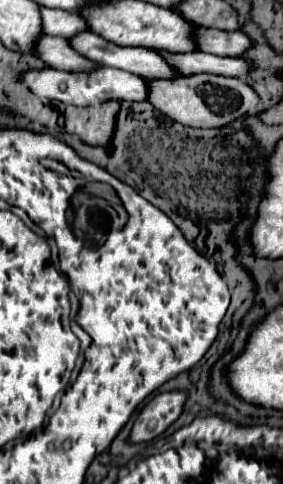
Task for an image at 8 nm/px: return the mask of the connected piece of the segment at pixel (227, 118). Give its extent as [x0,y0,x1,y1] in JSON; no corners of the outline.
[149,74,259,128]

